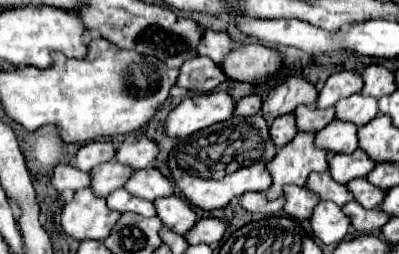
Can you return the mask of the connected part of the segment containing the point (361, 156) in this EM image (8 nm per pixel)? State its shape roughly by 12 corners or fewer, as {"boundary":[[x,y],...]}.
{"boundary":[[362,149],[330,157],[338,183],[366,177],[376,167]]}

